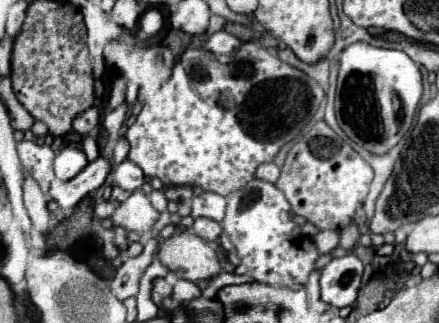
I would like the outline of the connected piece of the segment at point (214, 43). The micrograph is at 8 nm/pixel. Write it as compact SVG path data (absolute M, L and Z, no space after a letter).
M221 30L221 32L215 32L205 44L203 48L213 52L213 54L229 54L233 50L237 50L237 46L241 46L241 40L235 38L233 34Z

